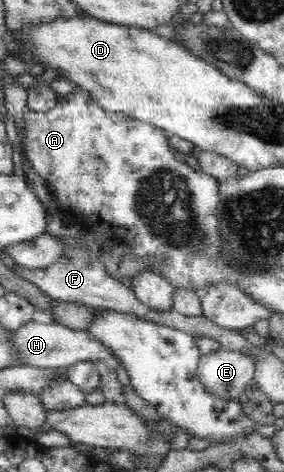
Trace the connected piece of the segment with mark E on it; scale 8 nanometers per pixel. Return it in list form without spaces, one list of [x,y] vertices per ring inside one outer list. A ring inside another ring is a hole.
[[[221,348],[201,354],[196,375],[209,394],[239,399],[243,397],[247,384],[253,380],[254,372],[255,363],[251,355]]]

